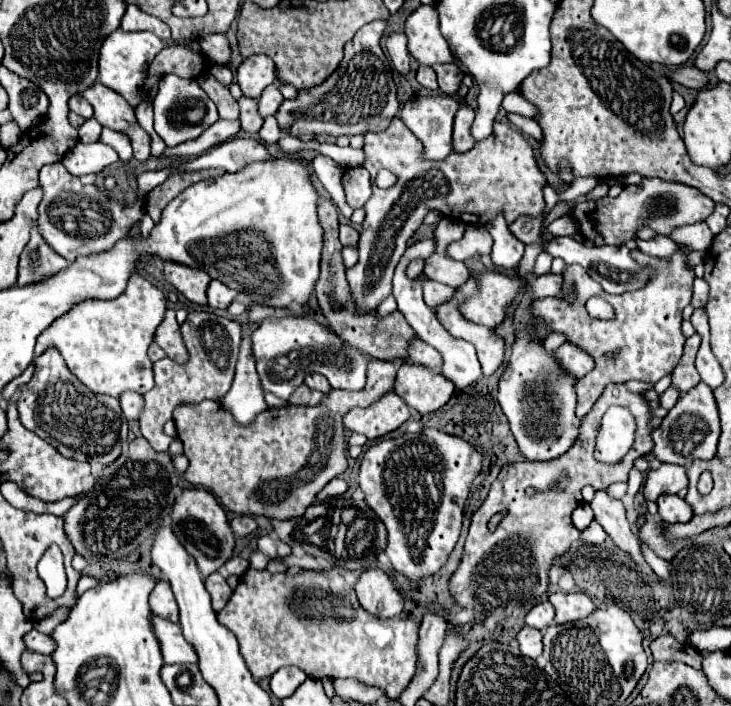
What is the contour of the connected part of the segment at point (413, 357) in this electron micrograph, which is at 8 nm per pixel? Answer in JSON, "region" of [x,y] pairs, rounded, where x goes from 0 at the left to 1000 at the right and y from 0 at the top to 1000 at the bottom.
{"region":[[[569,477],[558,486],[553,514],[572,514],[572,517],[588,520],[591,525],[602,525],[605,503],[594,492],[588,492],[585,486],[580,486],[575,477]]]}

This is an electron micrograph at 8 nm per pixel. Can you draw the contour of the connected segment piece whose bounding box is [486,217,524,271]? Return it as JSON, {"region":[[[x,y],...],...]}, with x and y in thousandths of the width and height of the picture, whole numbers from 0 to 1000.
{"region":[[[679,307],[665,322],[668,322],[668,327],[676,339],[676,350],[673,350],[676,375],[681,375],[687,381],[695,381],[695,384],[709,378],[709,373],[717,361],[717,344],[706,341],[706,336],[695,327],[695,319],[692,319],[689,307]]]}

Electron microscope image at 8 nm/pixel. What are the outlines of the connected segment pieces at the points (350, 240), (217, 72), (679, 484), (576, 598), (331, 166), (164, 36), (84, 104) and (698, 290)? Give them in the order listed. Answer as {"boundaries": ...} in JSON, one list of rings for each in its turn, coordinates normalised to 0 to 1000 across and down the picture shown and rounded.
{"boundaries":[[[[465,319],[465,344],[471,350],[487,350],[490,347],[490,339],[492,339],[492,330],[484,322]]],[[[295,91],[286,102],[305,120],[313,120],[319,116],[319,105],[312,92]]],[[[906,656],[900,664],[889,664],[878,690],[884,707],[897,710],[906,698],[927,698],[941,690],[938,664],[919,656]]],[[[755,840],[750,851],[761,863],[758,882],[780,882],[813,865],[813,854],[802,840]]],[[[440,218],[432,220],[425,228],[427,239],[435,255],[443,266],[450,272],[457,290],[462,290],[462,296],[473,305],[473,310],[479,310],[483,296],[476,293],[473,288],[471,268],[468,265],[468,237],[460,234],[453,224]]],[[[175,7],[172,10],[172,18],[167,24],[167,33],[164,33],[164,41],[167,44],[205,44],[211,50],[216,50],[222,58],[230,58],[233,55],[233,41],[227,33],[222,33],[219,27],[192,16],[186,7]]],[[[98,135],[96,143],[93,143],[93,149],[96,149],[96,157],[112,163],[115,169],[126,166],[126,149],[112,135]]],[[[952,392],[949,395],[949,421],[947,421],[947,429],[955,435],[963,435],[971,424],[971,409],[969,409],[969,401],[960,395],[960,392]]]]}

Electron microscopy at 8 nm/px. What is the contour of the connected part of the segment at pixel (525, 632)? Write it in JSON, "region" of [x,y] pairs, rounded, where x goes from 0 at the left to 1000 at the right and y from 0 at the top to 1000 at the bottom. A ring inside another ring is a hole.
{"region":[[[717,888],[709,899],[706,899],[709,911],[711,911],[711,922],[714,928],[733,933],[741,925],[741,897],[736,891],[728,888]]]}

